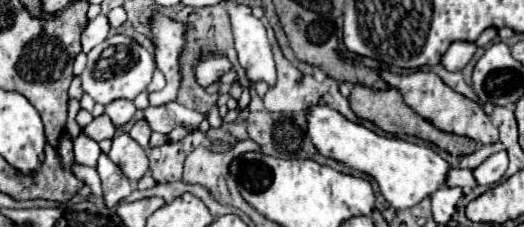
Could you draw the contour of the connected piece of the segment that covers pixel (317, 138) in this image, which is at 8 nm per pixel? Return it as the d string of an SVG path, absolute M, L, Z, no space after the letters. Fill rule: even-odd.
M311 106L309 112L309 136L315 148L333 160L339 160L363 174L375 178L385 200L399 210L415 206L425 196L443 186L449 164L429 146L405 142L391 136L379 136L373 130L347 120L343 114L329 106Z

